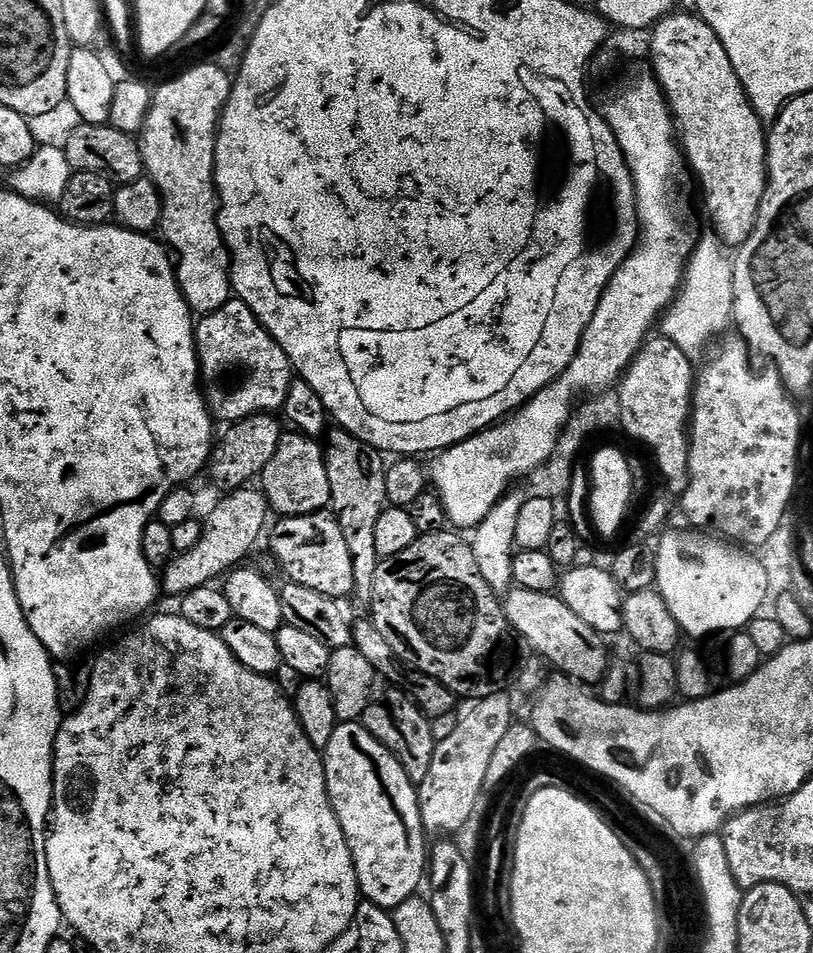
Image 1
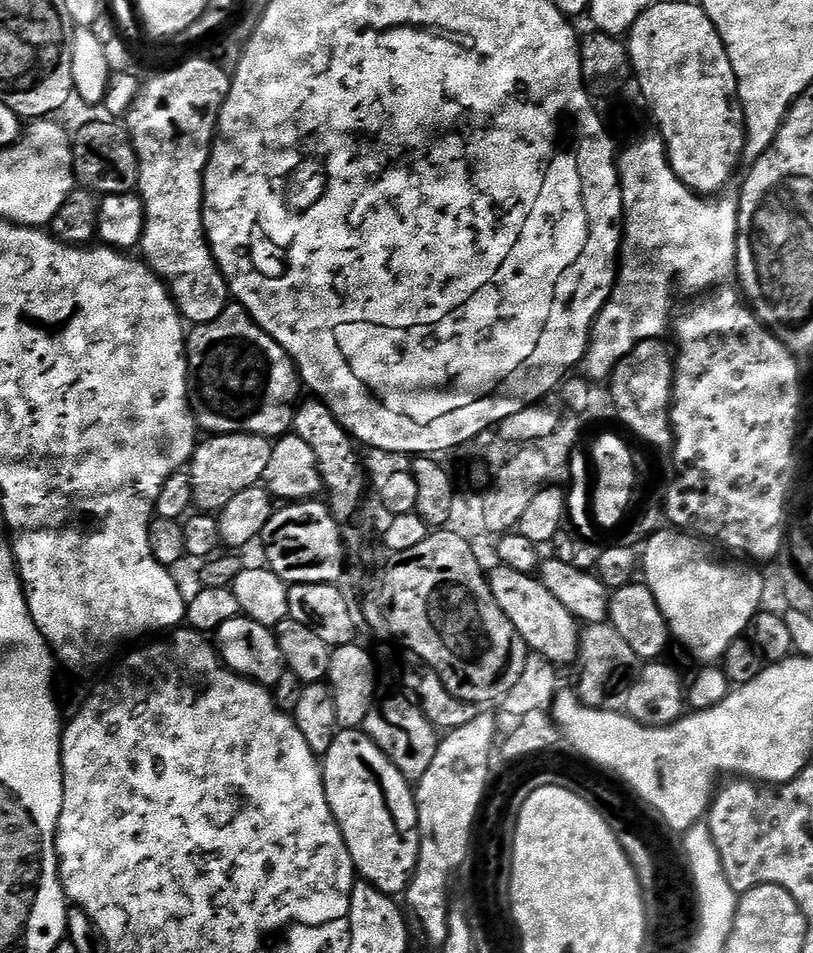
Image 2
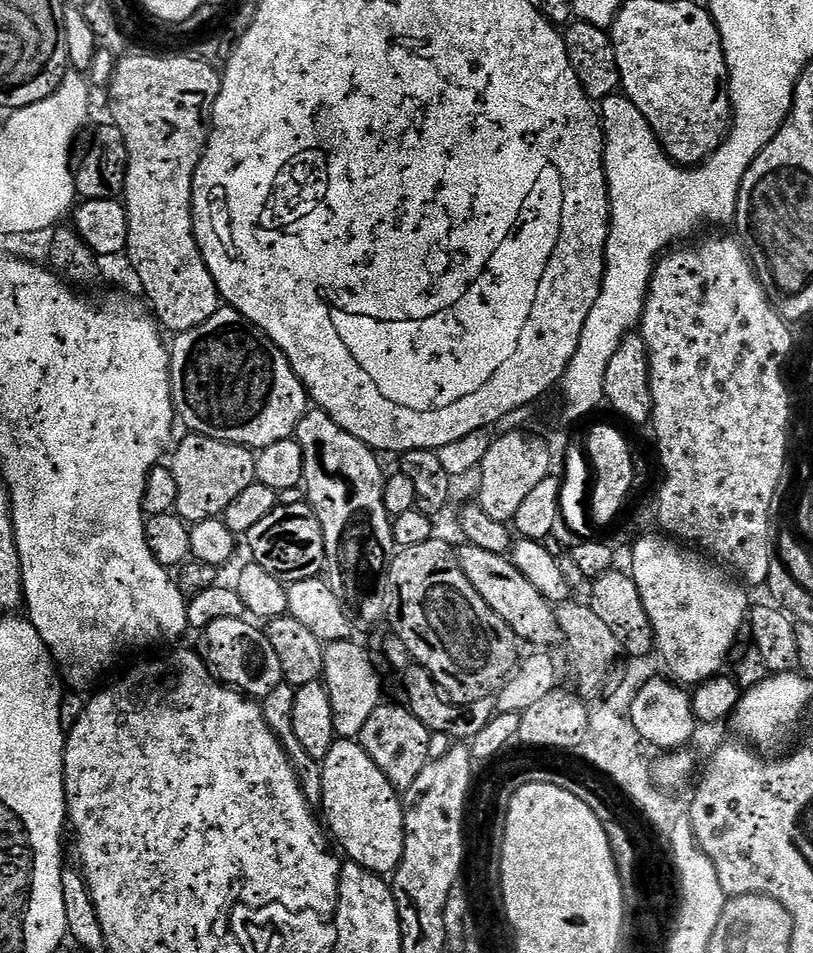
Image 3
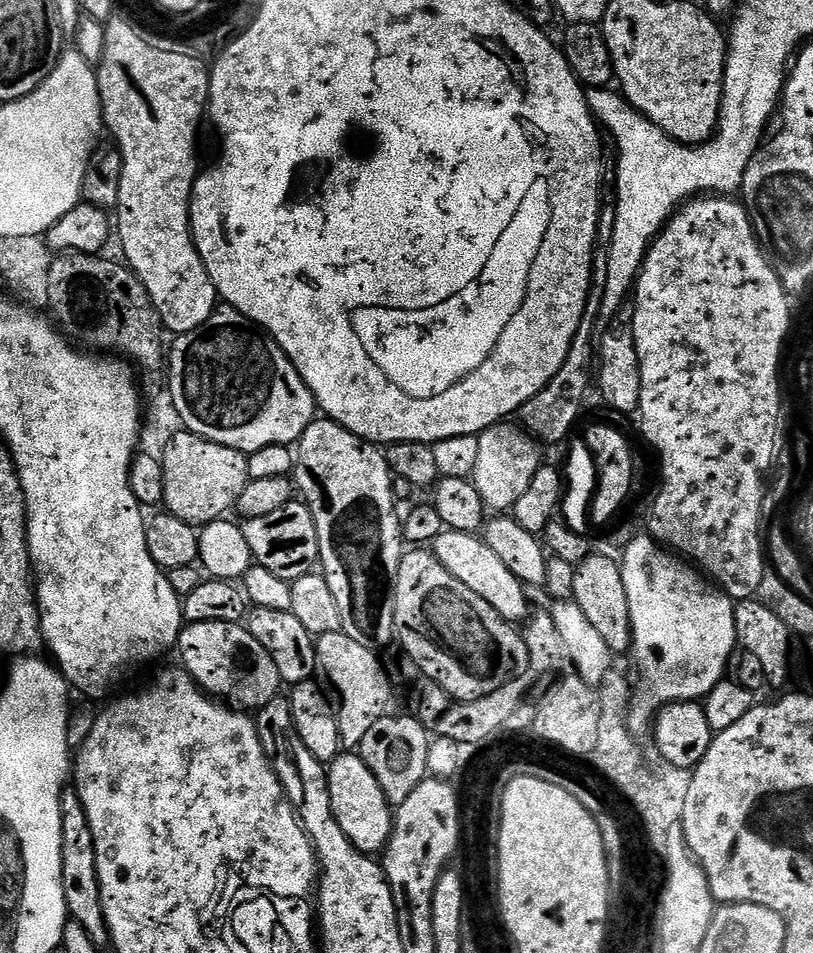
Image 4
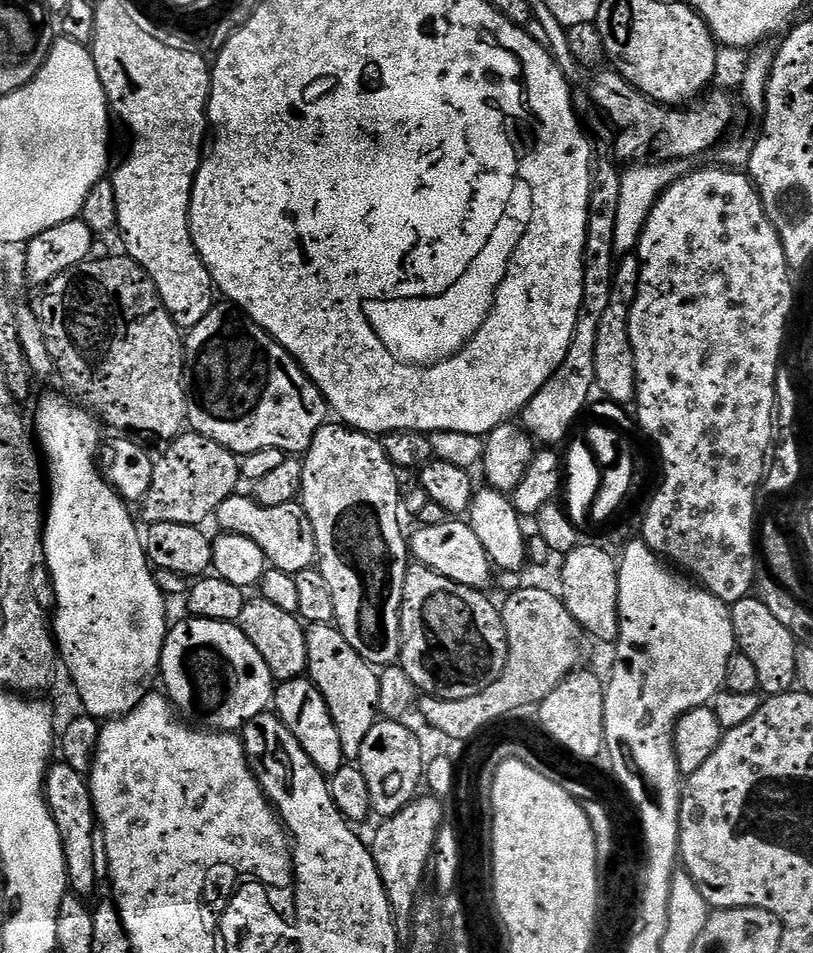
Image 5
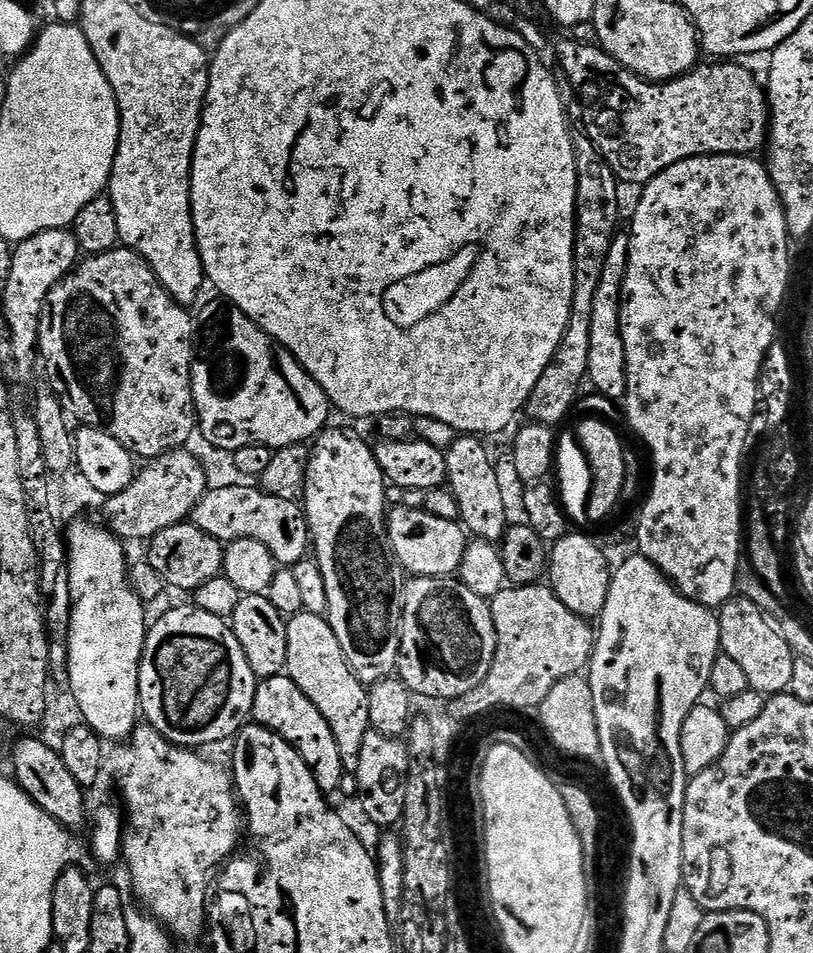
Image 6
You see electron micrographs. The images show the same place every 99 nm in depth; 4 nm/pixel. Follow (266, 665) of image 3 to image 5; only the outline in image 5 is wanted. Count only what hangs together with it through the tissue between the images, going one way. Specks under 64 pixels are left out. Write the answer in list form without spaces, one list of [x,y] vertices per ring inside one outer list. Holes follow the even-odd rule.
[[[183,618],[171,625],[164,640],[158,665],[158,676],[164,679],[163,691],[181,717],[195,722],[208,730],[239,733],[250,718],[262,714],[274,700],[274,677],[272,671],[254,644],[246,638],[239,623],[227,624],[213,620]]]

